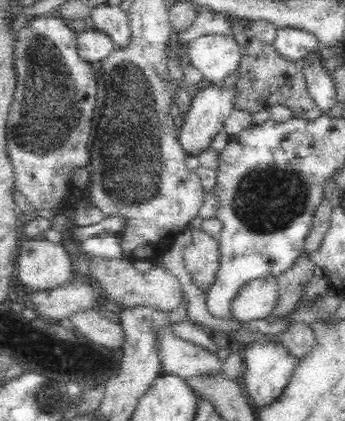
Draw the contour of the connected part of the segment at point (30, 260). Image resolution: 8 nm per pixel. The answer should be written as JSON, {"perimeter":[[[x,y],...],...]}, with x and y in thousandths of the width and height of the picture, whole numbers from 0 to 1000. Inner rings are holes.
{"perimeter":[[[125,561],[61,572],[49,606],[55,665],[72,675],[75,691],[157,689],[203,672],[217,658],[209,644],[206,606],[177,575],[154,577]]]}

